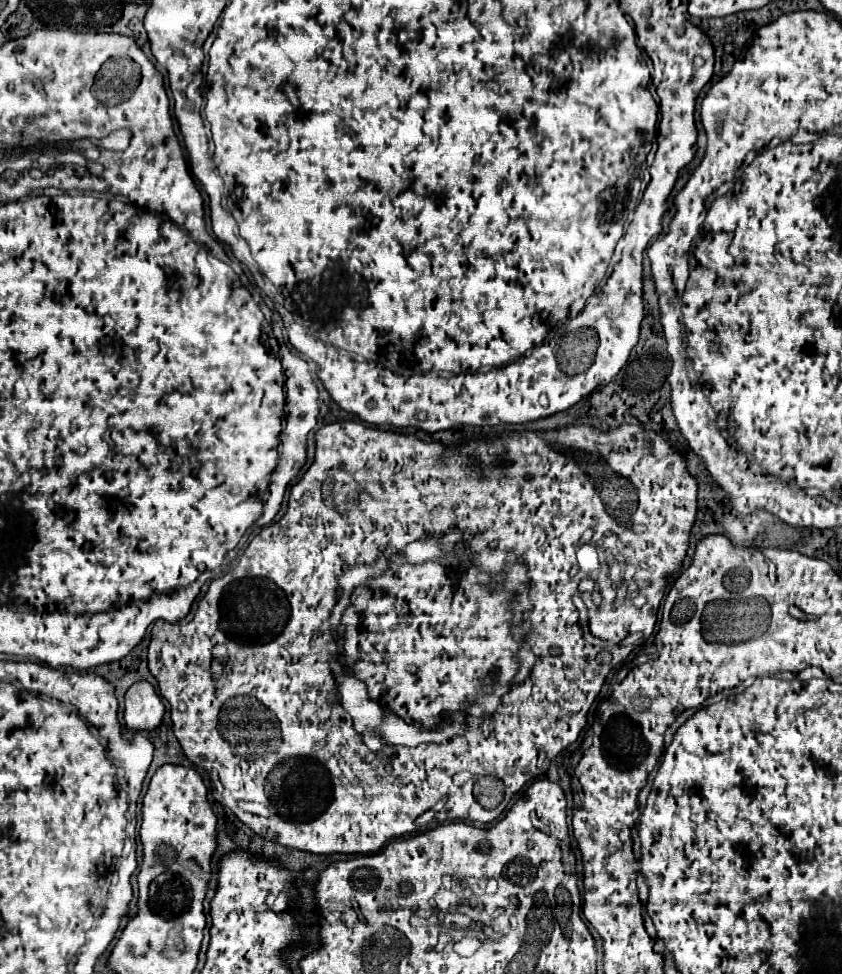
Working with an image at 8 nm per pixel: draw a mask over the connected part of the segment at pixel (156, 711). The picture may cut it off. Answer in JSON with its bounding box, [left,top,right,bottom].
[125,682,165,732]

